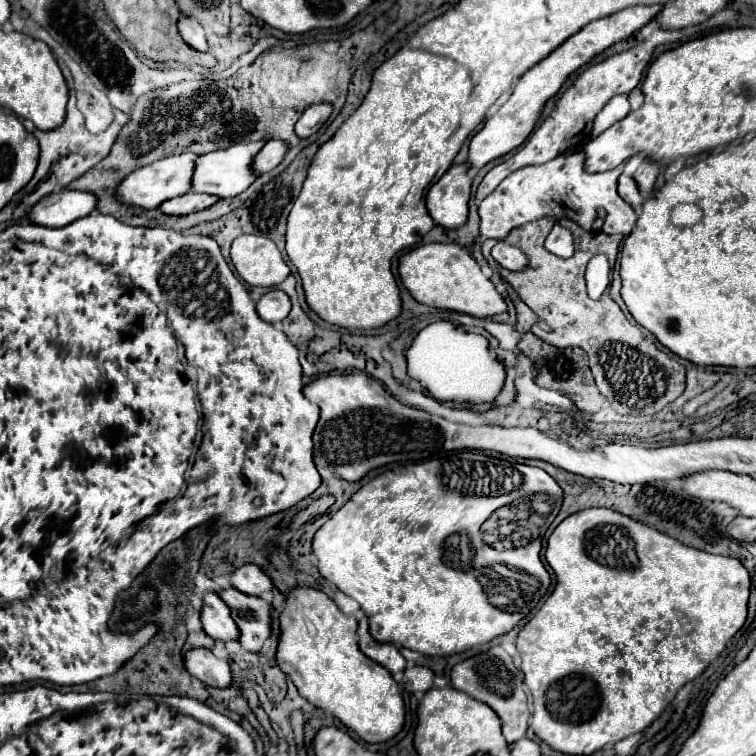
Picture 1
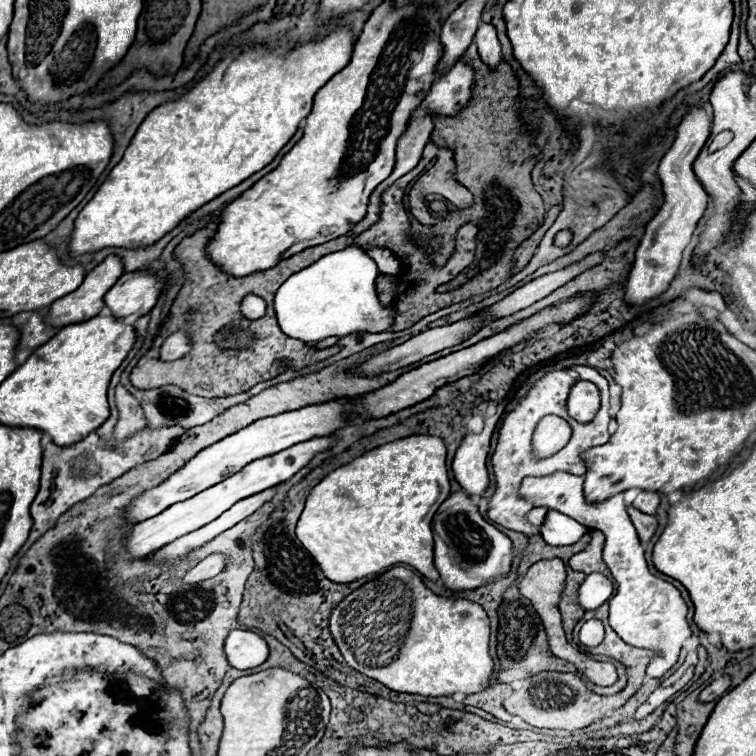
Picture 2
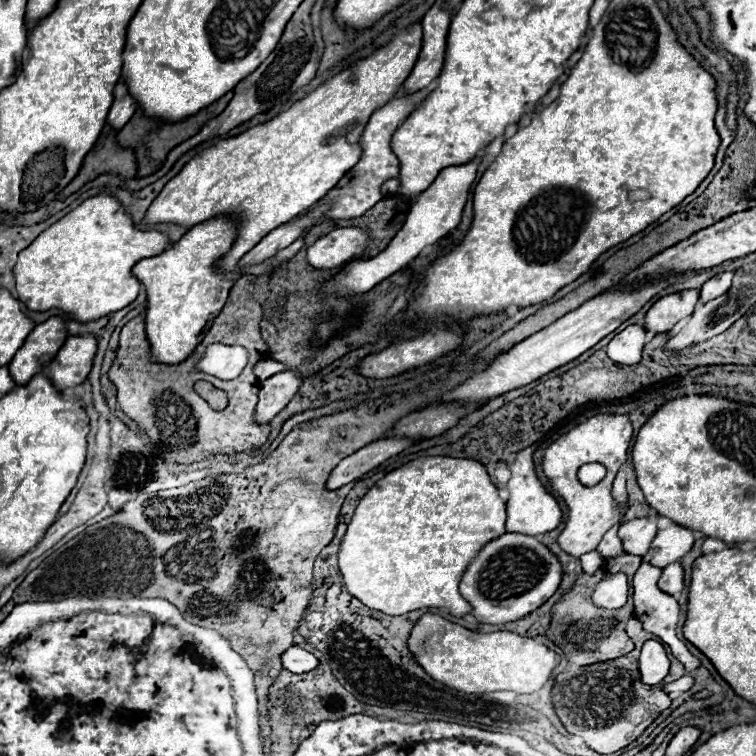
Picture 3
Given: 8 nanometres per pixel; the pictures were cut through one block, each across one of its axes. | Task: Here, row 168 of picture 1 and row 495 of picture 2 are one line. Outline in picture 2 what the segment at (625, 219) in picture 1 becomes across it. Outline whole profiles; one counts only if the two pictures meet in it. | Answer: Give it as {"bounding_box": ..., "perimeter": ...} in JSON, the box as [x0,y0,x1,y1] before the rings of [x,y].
{"bounding_box":[518,472,692,678],"perimeter":[[[556,472],[550,476],[524,478],[518,488],[518,494],[520,498],[530,500],[532,506],[544,506],[548,510],[558,510],[562,514],[568,514],[570,518],[576,518],[576,522],[600,530],[606,536],[602,556],[612,572],[615,583],[614,596],[610,598],[610,626],[626,644],[656,652],[656,656],[652,656],[648,664],[646,676],[660,678],[676,664],[684,640],[692,636],[690,624],[686,620],[688,606],[672,584],[662,582],[660,578],[650,574],[636,528],[632,526],[630,516],[626,514],[624,496],[616,494],[612,498],[606,498],[604,502],[588,502],[582,486],[584,486],[584,476]]]}

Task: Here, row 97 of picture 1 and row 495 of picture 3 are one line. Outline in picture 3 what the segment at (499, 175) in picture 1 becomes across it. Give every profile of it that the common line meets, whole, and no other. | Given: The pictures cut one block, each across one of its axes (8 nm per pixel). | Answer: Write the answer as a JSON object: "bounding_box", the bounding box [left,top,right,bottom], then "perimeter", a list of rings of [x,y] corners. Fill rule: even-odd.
{"bounding_box":[542,414,634,556],"perimeter":[[[600,414],[600,416],[586,420],[584,424],[576,426],[568,434],[560,436],[550,448],[546,448],[544,462],[542,462],[544,474],[548,476],[548,482],[552,484],[554,492],[558,496],[562,496],[562,500],[566,502],[566,508],[568,508],[564,530],[558,536],[558,544],[562,546],[564,552],[568,552],[572,556],[582,556],[586,552],[596,550],[602,536],[612,526],[620,524],[620,520],[624,518],[628,506],[624,506],[612,498],[612,480],[614,480],[612,470],[620,470],[620,466],[626,462],[632,434],[634,434],[634,430],[632,430],[628,416]],[[588,462],[600,462],[608,468],[606,478],[600,484],[596,484],[594,488],[582,486],[576,478],[578,468]]]}

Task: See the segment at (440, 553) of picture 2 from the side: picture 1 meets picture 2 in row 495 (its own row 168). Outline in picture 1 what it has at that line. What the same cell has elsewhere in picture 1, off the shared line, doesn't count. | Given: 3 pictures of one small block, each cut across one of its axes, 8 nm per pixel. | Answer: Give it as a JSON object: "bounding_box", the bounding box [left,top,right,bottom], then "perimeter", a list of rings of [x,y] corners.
{"bounding_box":[426,164,472,230],"perimeter":[[[466,164],[452,166],[428,192],[426,208],[434,224],[444,230],[456,230],[468,220],[468,198],[472,172]]]}

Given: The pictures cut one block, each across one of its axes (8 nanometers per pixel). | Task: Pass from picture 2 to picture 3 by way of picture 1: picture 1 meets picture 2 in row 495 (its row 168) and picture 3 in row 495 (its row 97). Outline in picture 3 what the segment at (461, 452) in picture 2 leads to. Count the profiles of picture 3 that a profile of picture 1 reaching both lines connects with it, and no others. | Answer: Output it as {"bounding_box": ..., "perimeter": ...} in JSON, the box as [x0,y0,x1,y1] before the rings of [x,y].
{"bounding_box":[506,446,562,536],"perimeter":[[[530,446],[528,450],[522,450],[516,462],[508,466],[512,472],[512,478],[506,484],[510,490],[510,498],[506,502],[506,530],[516,532],[516,534],[526,534],[526,536],[546,534],[546,532],[556,530],[562,524],[562,510],[558,502],[536,476],[534,462],[532,462],[532,454],[536,452],[536,448],[538,446]]]}

